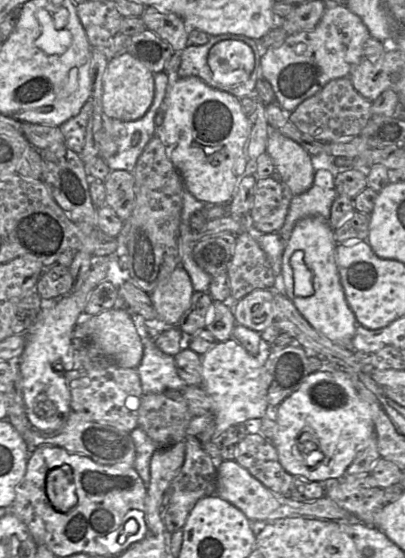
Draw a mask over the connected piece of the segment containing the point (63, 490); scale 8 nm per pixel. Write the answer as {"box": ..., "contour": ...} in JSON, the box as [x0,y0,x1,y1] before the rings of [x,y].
{"box":[45,467,77,512],"contour":[[[61,467],[48,472],[45,490],[51,505],[59,512],[68,512],[77,503],[75,485],[69,479],[69,472],[65,472]]]}

